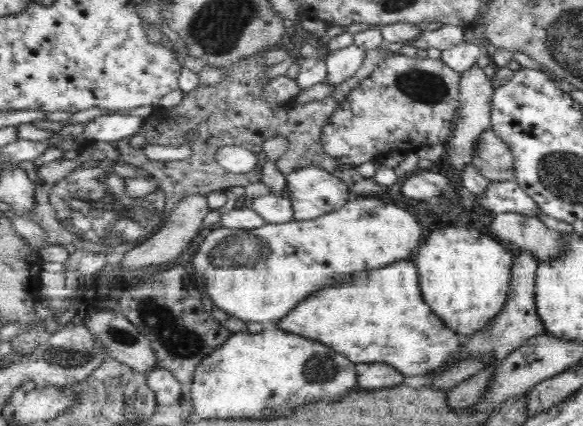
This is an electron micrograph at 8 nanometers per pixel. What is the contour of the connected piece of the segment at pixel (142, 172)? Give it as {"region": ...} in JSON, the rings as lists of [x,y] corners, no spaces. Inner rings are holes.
{"region":[[[385,46],[378,49],[367,50],[362,67],[342,84],[336,84],[331,95],[325,96],[322,100],[312,100],[304,104],[295,101],[285,103],[274,103],[264,97],[265,87],[269,84],[268,78],[263,78],[262,73],[268,68],[256,60],[256,56],[249,56],[240,62],[230,63],[226,67],[219,69],[224,73],[224,79],[220,84],[206,86],[206,88],[196,87],[191,92],[185,93],[178,105],[168,109],[157,107],[153,114],[145,118],[145,123],[138,130],[146,138],[140,147],[133,148],[130,145],[131,138],[116,140],[114,142],[91,142],[80,147],[75,156],[70,159],[50,161],[39,167],[35,174],[35,197],[36,206],[32,212],[26,212],[27,216],[33,220],[40,228],[44,229],[45,242],[65,246],[69,243],[78,244],[78,248],[85,248],[94,251],[104,251],[109,254],[112,260],[119,259],[129,248],[134,248],[140,242],[146,240],[158,230],[167,219],[173,208],[177,206],[186,196],[190,194],[208,195],[214,190],[226,191],[232,186],[245,187],[252,182],[262,182],[262,166],[268,160],[263,151],[265,140],[274,138],[276,135],[285,136],[289,141],[289,147],[283,157],[275,163],[278,170],[286,177],[291,172],[306,166],[317,166],[333,173],[340,180],[345,181],[352,197],[360,198],[362,195],[384,196],[386,187],[380,186],[374,178],[366,178],[360,175],[358,167],[354,165],[342,165],[338,160],[331,159],[322,149],[321,132],[324,126],[333,116],[333,112],[339,107],[339,102],[346,98],[346,95],[358,88],[360,84],[388,57],[396,53],[388,53],[383,50]],[[149,145],[171,145],[186,146],[190,148],[190,155],[182,161],[154,161],[145,156],[145,149]],[[224,146],[240,146],[245,150],[250,150],[258,158],[258,169],[254,169],[244,174],[228,172],[223,166],[216,162],[215,157],[220,148]]]}

